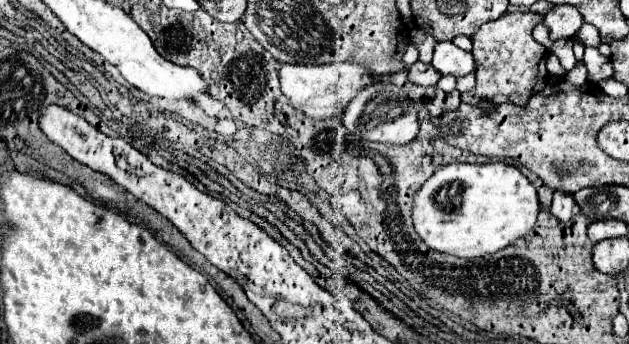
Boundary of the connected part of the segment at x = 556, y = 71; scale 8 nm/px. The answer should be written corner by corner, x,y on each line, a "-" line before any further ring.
548,55
548,61
546,61
546,67
548,67
548,73
552,75
552,77
564,77
566,75
566,69
560,65
560,61
558,61
558,57
556,55

